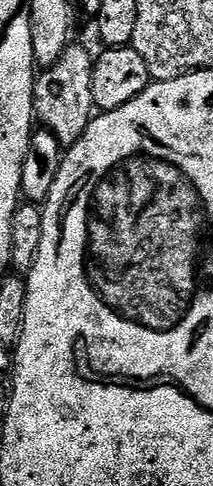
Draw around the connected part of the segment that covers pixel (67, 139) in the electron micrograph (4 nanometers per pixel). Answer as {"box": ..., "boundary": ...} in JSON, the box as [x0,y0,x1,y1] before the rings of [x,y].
{"box":[32,44,96,146],"boundary":[[[73,44],[52,66],[45,66],[36,75],[34,84],[34,100],[32,108],[39,125],[51,131],[60,141],[61,146],[72,146],[86,132],[92,123],[96,105],[94,104],[94,61],[93,51],[86,47]]]}

